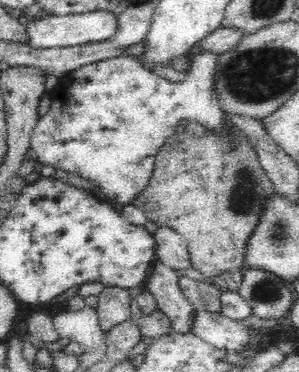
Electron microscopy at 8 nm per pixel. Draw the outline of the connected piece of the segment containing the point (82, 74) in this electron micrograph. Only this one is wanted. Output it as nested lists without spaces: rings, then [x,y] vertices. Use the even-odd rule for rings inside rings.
[[[213,52],[192,53],[190,56],[191,63],[189,65],[189,68],[186,71],[186,76],[182,82],[171,82],[170,80],[161,78],[161,76],[158,76],[153,71],[144,68],[141,62],[133,58],[133,55],[110,57],[109,59],[106,59],[103,61],[96,61],[95,63],[84,65],[83,67],[78,67],[77,69],[74,69],[73,71],[66,73],[61,78],[58,78],[58,84],[53,89],[51,89],[50,91],[47,91],[47,94],[49,94],[51,98],[51,109],[49,109],[49,112],[46,115],[43,115],[43,117],[39,119],[39,122],[36,124],[36,127],[33,128],[33,134],[31,135],[31,138],[30,138],[30,147],[31,149],[33,149],[33,152],[35,153],[35,159],[41,163],[44,163],[45,165],[50,165],[52,167],[55,167],[56,169],[63,169],[79,177],[83,177],[87,181],[91,181],[94,185],[97,185],[98,188],[101,189],[101,195],[103,200],[109,199],[109,201],[113,201],[113,203],[117,201],[119,205],[127,205],[127,204],[131,204],[132,201],[134,200],[134,197],[141,194],[141,191],[143,191],[143,189],[146,189],[148,187],[148,183],[150,181],[151,175],[153,174],[153,171],[154,171],[154,165],[157,159],[157,155],[160,153],[161,149],[163,148],[163,145],[166,143],[166,140],[170,136],[173,136],[176,133],[178,122],[180,122],[181,120],[195,122],[199,125],[203,125],[205,128],[209,129],[210,131],[216,131],[216,133],[218,133],[218,135],[222,135],[222,137],[223,135],[226,135],[226,137],[230,137],[230,147],[232,147],[232,149],[235,149],[235,138],[233,138],[233,136],[229,136],[229,128],[227,128],[227,125],[230,125],[230,127],[235,127],[235,126],[233,126],[233,124],[225,120],[225,115],[224,115],[225,112],[221,110],[221,105],[219,103],[219,96],[217,96],[217,92],[215,91],[215,67],[217,65],[217,57],[218,57],[218,54],[214,54]]]

